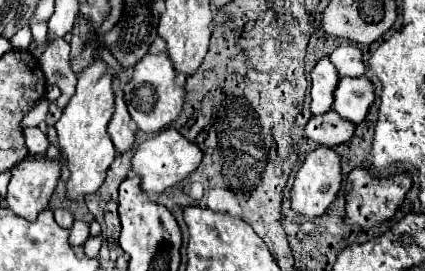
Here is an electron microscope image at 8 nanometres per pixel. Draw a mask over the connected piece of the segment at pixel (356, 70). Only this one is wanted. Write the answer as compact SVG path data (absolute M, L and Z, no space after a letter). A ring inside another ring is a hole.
M356 44L338 46L330 54L330 60L338 68L340 76L364 76L366 72L366 64L362 60L362 48Z

